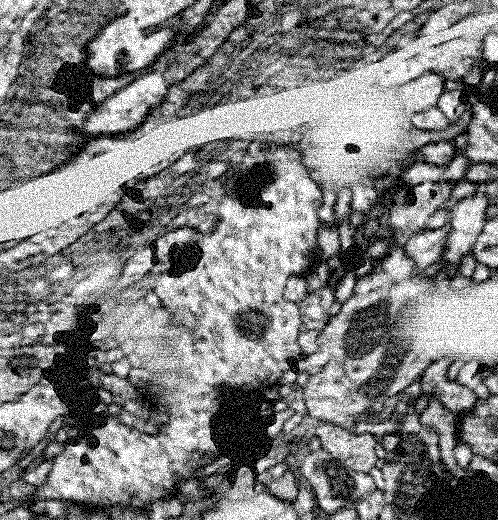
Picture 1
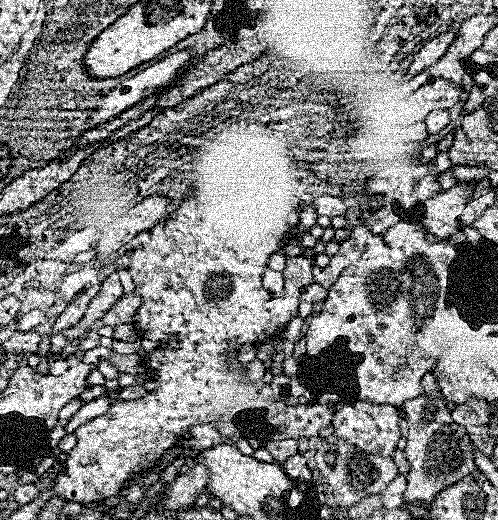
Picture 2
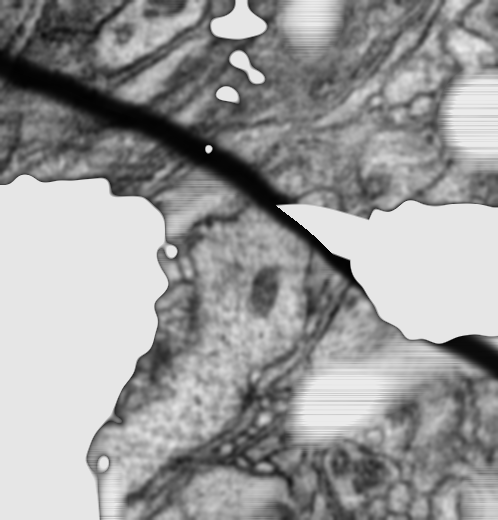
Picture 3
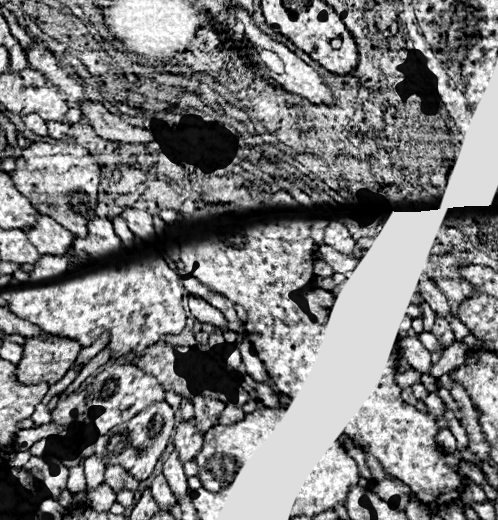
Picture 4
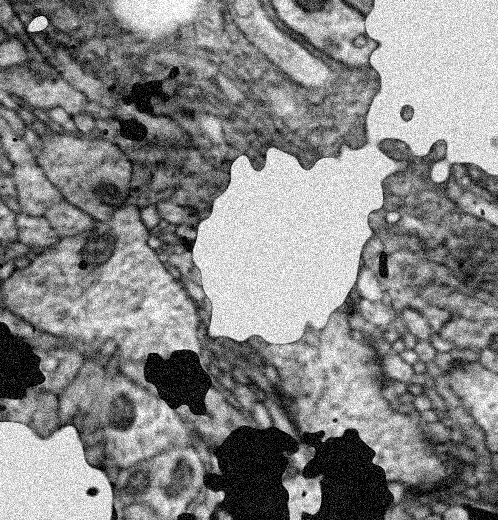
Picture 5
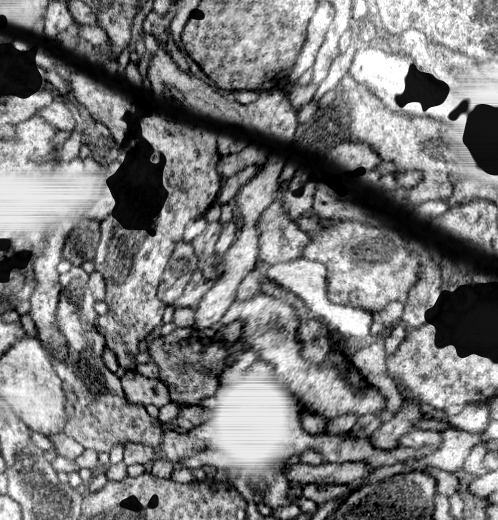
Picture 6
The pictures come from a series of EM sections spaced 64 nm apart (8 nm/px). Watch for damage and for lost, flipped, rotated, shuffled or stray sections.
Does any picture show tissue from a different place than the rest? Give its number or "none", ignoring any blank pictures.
6

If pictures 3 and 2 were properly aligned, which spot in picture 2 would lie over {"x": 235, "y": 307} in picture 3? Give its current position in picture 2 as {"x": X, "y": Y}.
{"x": 181, "y": 312}

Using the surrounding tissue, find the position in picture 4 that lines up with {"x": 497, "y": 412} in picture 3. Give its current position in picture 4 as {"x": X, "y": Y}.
{"x": 15, "y": 408}

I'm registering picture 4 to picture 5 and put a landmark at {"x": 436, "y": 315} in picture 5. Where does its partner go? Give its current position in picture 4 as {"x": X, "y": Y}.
{"x": 457, "y": 288}

